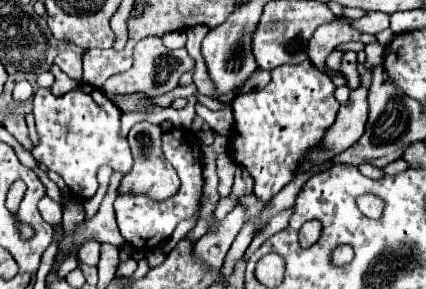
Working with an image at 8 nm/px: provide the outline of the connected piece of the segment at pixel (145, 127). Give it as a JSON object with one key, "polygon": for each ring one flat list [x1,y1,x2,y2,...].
{"polygon":[[137,122,129,130,129,144,131,144,131,152,133,152,135,164,131,168,131,174,123,176,121,186,117,190,117,196,147,194,153,200,167,200,167,198,171,198,171,196,177,194,177,190,179,190,179,178,177,178,175,168,171,168,171,164,167,164,165,158,163,158,161,136,163,136,161,126,155,126,151,122]]}

